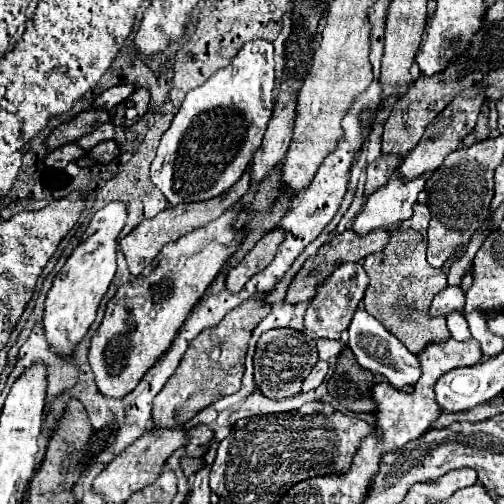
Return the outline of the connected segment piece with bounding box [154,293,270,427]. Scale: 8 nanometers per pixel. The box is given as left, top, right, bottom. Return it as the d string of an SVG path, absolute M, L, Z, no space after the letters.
M258 293L232 309L218 325L204 329L184 353L176 373L168 379L164 389L156 395L154 401L154 425L172 425L172 421L190 421L198 411L212 405L214 401L232 395L240 389L244 375L244 357L248 341L254 327L270 313L270 305L264 301L264 295Z

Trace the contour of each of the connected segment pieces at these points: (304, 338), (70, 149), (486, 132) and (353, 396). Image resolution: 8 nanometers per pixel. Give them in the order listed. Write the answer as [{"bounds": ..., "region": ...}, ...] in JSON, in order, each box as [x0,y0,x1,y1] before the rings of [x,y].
[{"bounds":[254,329,318,399],"region":[[[270,329],[260,337],[254,353],[256,385],[268,399],[284,399],[288,397],[288,393],[296,395],[302,391],[302,381],[308,377],[316,361],[318,361],[316,341],[308,333],[294,329]]]},{"bounds":[44,143,86,169],"region":[[[70,143],[70,145],[64,145],[64,147],[60,147],[60,149],[52,151],[52,153],[48,153],[48,157],[46,157],[44,163],[46,163],[48,167],[52,167],[52,169],[66,169],[68,163],[78,161],[84,153],[86,153],[86,151],[84,151],[82,147],[78,147],[76,143]]]},{"bounds":[464,105,490,147],"region":[[[484,105],[484,109],[482,109],[482,113],[480,113],[480,121],[478,121],[478,125],[476,125],[476,129],[464,139],[464,147],[470,147],[470,145],[474,145],[474,143],[478,143],[478,141],[484,141],[484,139],[488,139],[490,137],[490,129],[488,129],[488,105]]]},{"bounds":[328,347,384,413],"region":[[[346,347],[336,365],[336,373],[328,379],[330,397],[340,403],[342,409],[352,413],[374,413],[376,403],[372,401],[372,389],[376,383],[382,383],[384,377],[378,373],[368,373],[356,365],[350,347]]]}]

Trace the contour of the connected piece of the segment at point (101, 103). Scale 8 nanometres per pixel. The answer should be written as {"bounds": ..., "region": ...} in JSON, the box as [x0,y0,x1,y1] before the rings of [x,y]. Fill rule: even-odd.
{"bounds":[94,85,136,109],"region":[[[116,85],[116,87],[104,91],[104,93],[98,97],[98,99],[94,101],[94,107],[98,107],[98,109],[114,109],[116,105],[124,103],[124,101],[132,95],[134,89],[136,89],[134,85]]]}

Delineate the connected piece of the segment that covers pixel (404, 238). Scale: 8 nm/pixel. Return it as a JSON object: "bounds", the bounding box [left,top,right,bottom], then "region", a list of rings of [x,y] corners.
{"bounds":[364,203,452,353],"region":[[[416,203],[414,215],[400,223],[396,231],[392,231],[390,243],[384,251],[368,255],[364,259],[364,269],[370,277],[370,287],[364,295],[364,309],[378,319],[386,329],[398,337],[412,353],[422,353],[432,343],[444,343],[452,335],[446,327],[446,317],[430,317],[428,309],[432,297],[448,287],[446,273],[442,269],[434,269],[426,261],[426,229],[430,221],[430,211],[426,205]]]}

